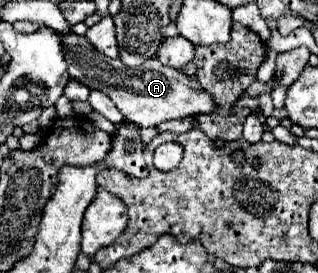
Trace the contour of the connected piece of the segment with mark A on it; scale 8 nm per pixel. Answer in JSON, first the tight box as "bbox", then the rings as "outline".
{"bbox":[59,30,215,128],"outline":[[[73,30],[61,32],[59,36],[65,52],[69,78],[85,84],[91,90],[107,94],[115,102],[119,112],[125,116],[125,120],[137,124],[139,128],[155,128],[167,120],[187,118],[193,114],[215,110],[213,98],[201,88],[197,80],[185,76],[181,70],[163,66],[157,58],[149,58],[137,68],[127,68],[125,64],[121,64],[119,58],[113,60],[97,52],[85,36],[77,36]]]}

